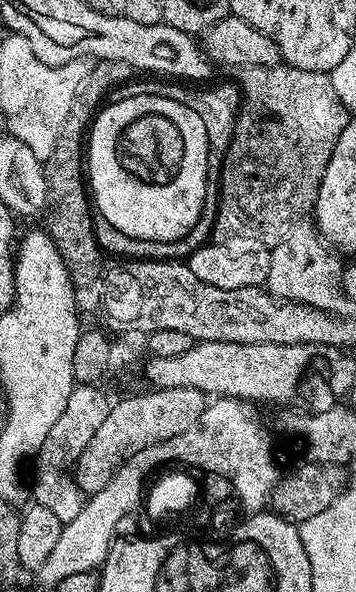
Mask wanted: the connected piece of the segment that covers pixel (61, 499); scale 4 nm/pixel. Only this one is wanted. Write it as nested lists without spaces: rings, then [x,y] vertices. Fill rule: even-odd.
[[[93,384],[76,386],[73,394],[69,394],[69,402],[61,413],[61,418],[53,422],[53,430],[49,430],[38,456],[33,461],[30,486],[34,503],[46,506],[64,525],[73,522],[73,518],[81,514],[85,503],[85,494],[75,481],[75,464],[85,446],[89,446],[93,434],[97,434],[101,422],[105,422],[105,414],[109,414],[111,409],[112,401],[107,400],[101,389],[102,387]]]

